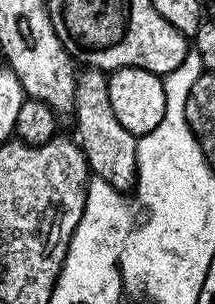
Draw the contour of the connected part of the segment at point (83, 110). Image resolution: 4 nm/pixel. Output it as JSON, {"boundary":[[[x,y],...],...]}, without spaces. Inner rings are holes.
{"boundary":[[[83,67],[77,73],[72,119],[74,119],[74,128],[78,131],[76,143],[81,148],[91,173],[104,178],[104,182],[108,182],[108,186],[112,186],[117,192],[129,193],[138,182],[138,137],[133,136],[128,130],[124,130],[124,126],[120,126],[120,122],[112,114],[112,100],[108,98],[107,73],[98,68],[88,67]]]}

